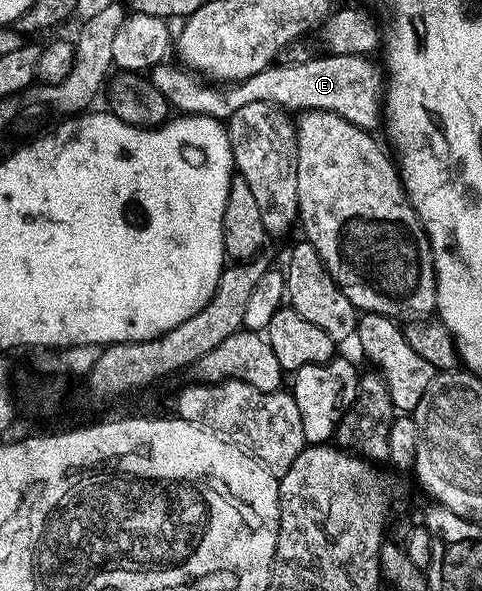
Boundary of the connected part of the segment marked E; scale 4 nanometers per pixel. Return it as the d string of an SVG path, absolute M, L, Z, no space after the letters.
M330 54L325 58L309 58L306 62L290 60L286 66L271 65L242 82L218 84L180 64L154 66L151 77L155 88L163 92L170 107L182 115L194 114L218 120L228 120L239 108L256 102L266 102L286 112L326 110L343 116L351 124L373 132L383 118L383 99L387 85L382 67L364 54Z

